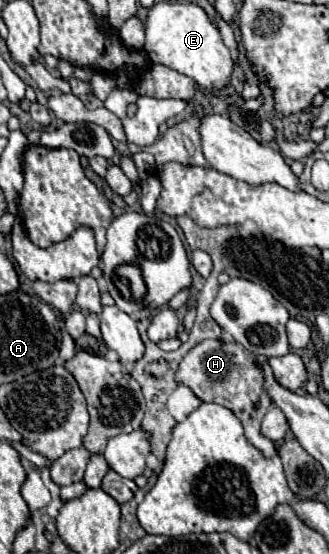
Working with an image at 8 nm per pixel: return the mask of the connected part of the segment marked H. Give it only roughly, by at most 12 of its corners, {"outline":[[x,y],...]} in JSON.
{"outline":[[199,343],[177,381],[231,409],[267,459],[259,431],[271,407],[261,369],[241,345]]}

